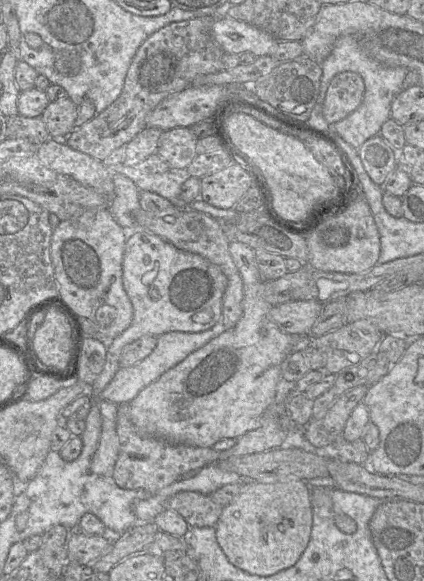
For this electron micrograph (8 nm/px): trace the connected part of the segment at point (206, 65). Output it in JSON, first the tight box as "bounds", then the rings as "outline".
{"bounds":[66,16,224,161],"outline":[[[204,16],[173,22],[150,35],[134,55],[119,97],[90,121],[74,127],[66,137],[66,144],[103,161],[113,150],[129,143],[146,127],[148,115],[164,99],[194,85],[198,77],[222,70],[224,51],[212,34],[216,18]]]}

